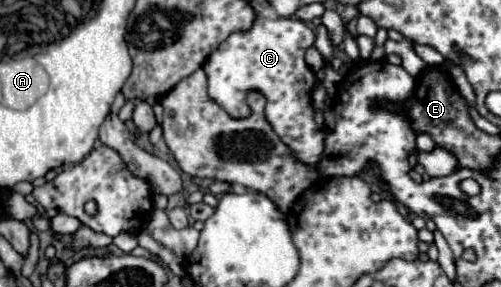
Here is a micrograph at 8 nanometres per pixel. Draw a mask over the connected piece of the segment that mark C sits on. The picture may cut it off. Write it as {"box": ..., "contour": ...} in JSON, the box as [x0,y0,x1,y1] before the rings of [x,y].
{"box":[204,17,324,163],"contour":[[[256,17],[250,31],[232,33],[204,63],[208,79],[208,95],[226,111],[230,117],[244,119],[250,115],[246,97],[240,97],[240,87],[250,87],[266,97],[266,119],[278,137],[292,149],[302,163],[318,163],[324,151],[324,131],[314,119],[312,89],[316,85],[316,73],[306,65],[304,53],[314,45],[314,31],[296,17],[282,17],[268,21]]]}

